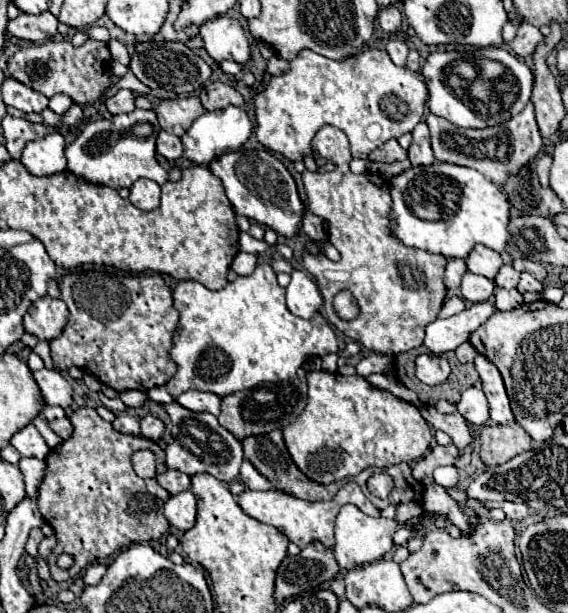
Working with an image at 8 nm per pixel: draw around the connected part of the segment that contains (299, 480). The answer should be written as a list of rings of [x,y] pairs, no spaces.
[[[273,430],[271,434],[263,434],[263,436],[249,436],[243,440],[243,450],[245,450],[245,458],[271,482],[275,484],[275,488],[287,492],[287,494],[293,494],[301,500],[309,500],[309,502],[319,502],[319,500],[331,500],[337,490],[341,488],[341,482],[333,482],[329,486],[325,484],[317,484],[313,482],[311,478],[305,478],[305,474],[301,474],[301,470],[291,464],[291,458],[289,458],[289,464],[287,464],[287,448],[285,448],[285,442],[283,442],[283,436],[281,436],[281,430]]]

